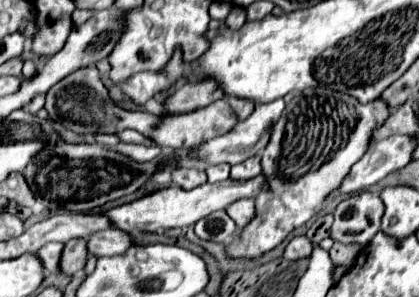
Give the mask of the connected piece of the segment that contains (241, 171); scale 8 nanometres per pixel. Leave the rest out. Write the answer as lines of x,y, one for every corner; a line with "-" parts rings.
256,155
256,157
250,157
250,159
244,161
244,163
234,165
232,171
230,171
230,177
236,179
236,181
246,181
246,179
256,177
258,173
260,173
260,157

